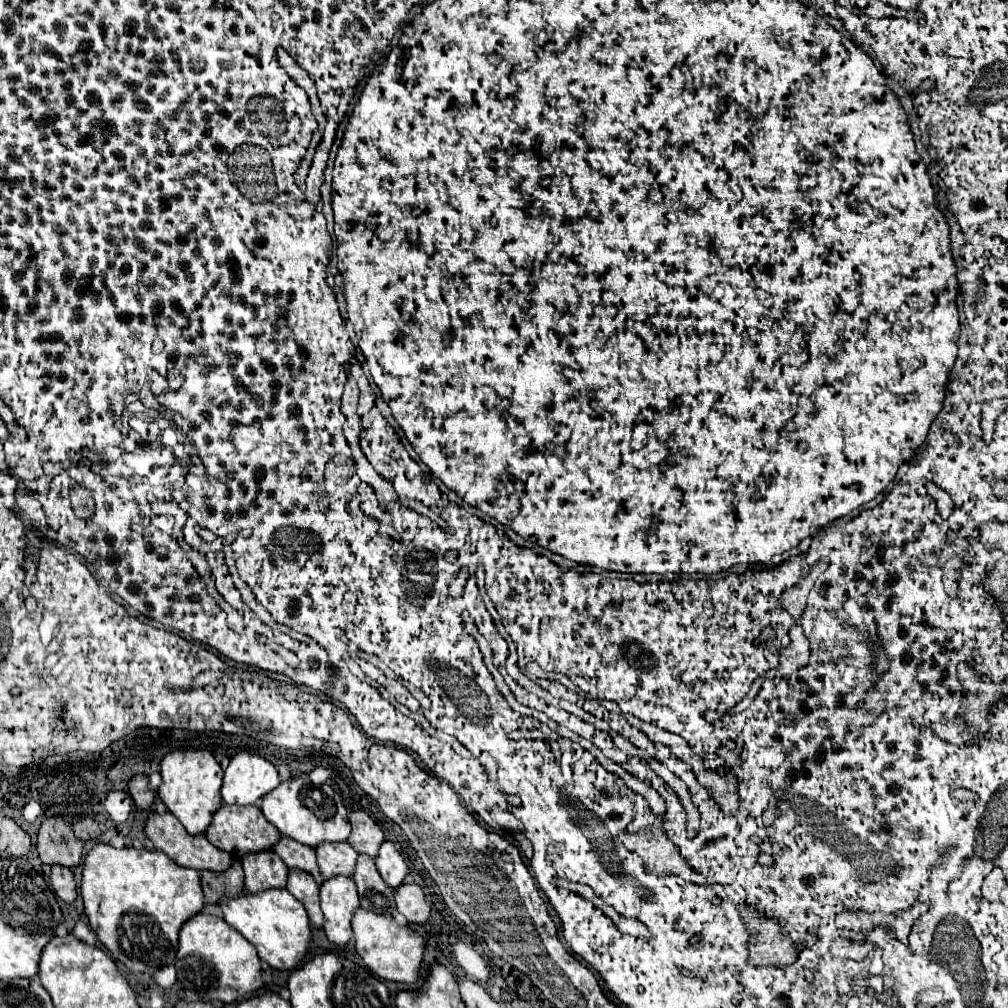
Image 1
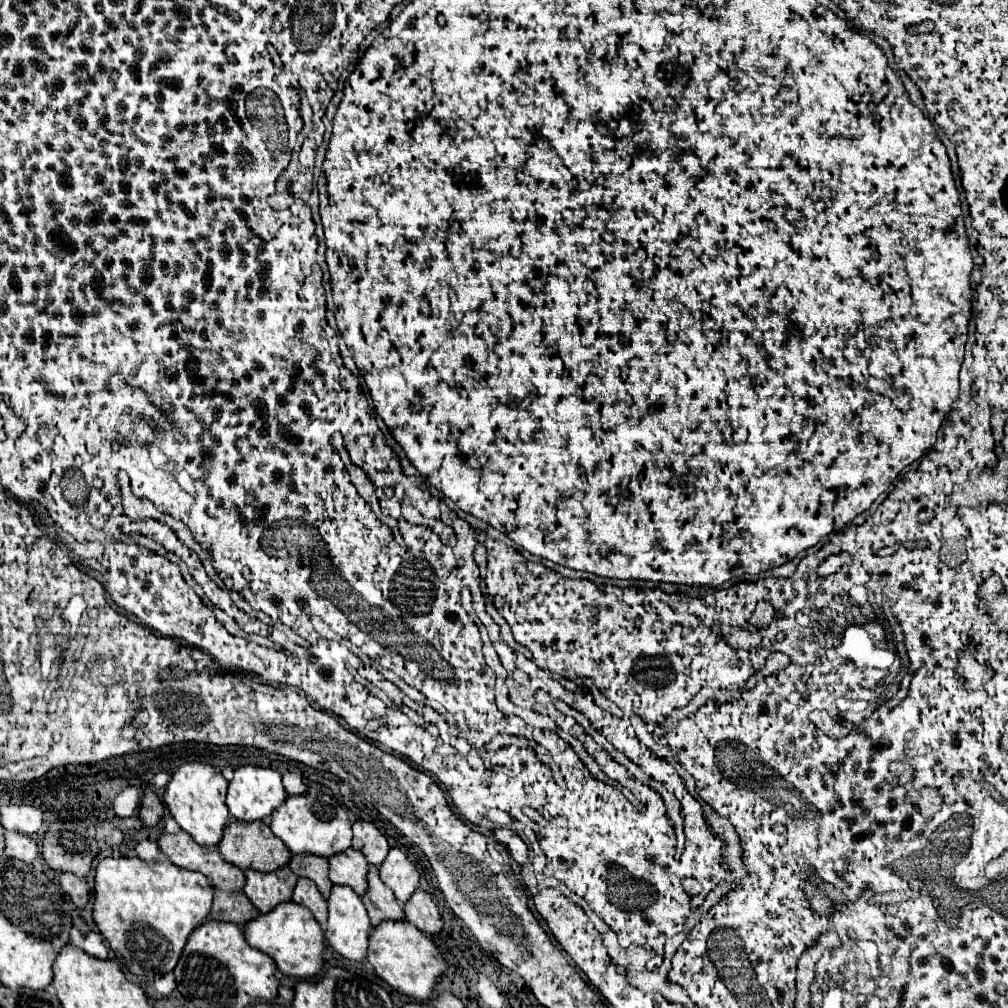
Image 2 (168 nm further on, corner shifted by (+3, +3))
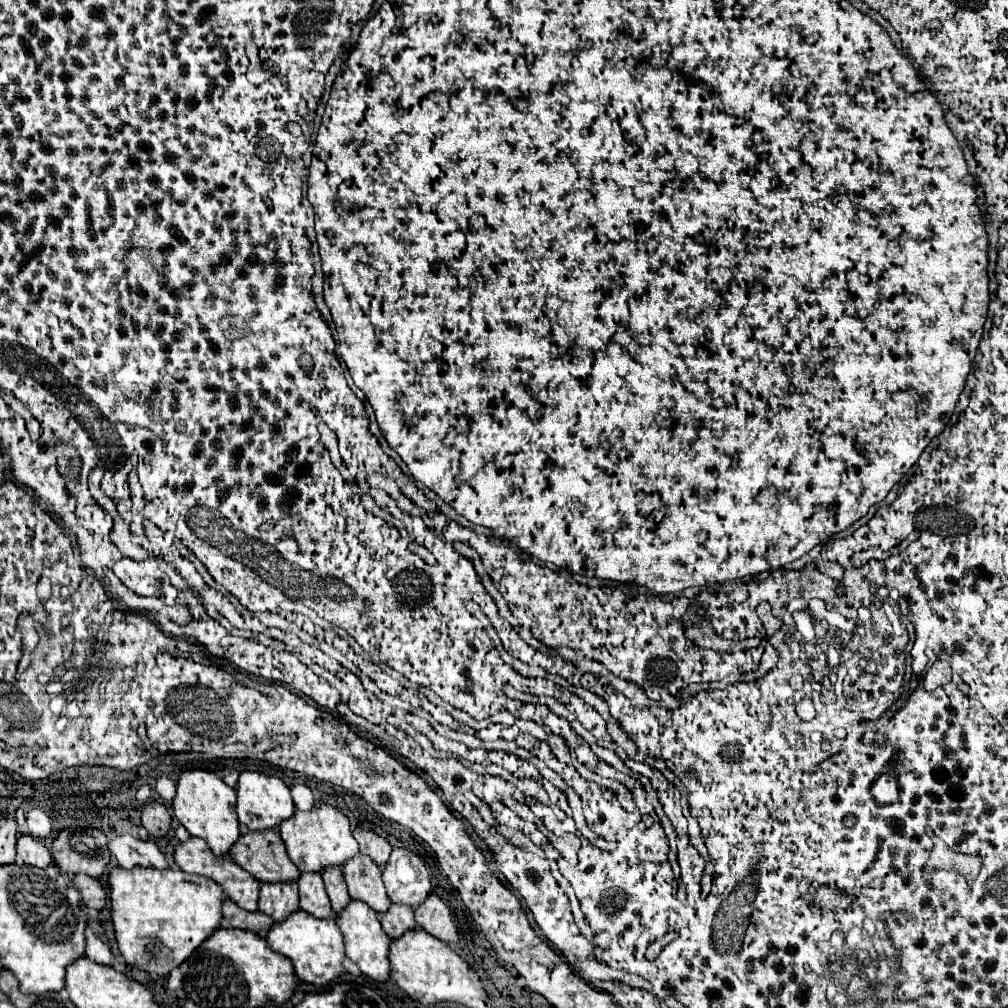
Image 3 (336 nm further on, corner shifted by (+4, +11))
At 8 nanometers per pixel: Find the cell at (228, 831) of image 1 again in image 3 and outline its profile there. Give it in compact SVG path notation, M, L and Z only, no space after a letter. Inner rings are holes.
M273 829L269 833L247 833L231 849L231 859L261 883L299 881L299 869L287 857L285 845Z

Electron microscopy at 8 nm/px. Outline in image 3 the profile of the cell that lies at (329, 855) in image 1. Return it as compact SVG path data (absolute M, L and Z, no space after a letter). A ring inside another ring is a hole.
M355 857L355 861L349 861L343 867L343 873L353 899L367 903L377 913L385 913L389 909L391 899L385 893L381 871L369 857Z

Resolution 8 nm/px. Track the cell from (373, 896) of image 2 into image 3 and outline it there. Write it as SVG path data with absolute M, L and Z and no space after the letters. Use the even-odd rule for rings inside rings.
M391 905L387 913L381 915L381 925L385 929L385 933L391 937L391 939L399 939L401 935L405 935L407 931L413 931L417 929L417 923L415 923L415 915L413 915L413 909L407 907L407 905Z

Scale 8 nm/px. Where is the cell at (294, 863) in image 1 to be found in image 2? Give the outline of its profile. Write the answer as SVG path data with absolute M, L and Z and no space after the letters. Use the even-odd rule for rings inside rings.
M292 855L288 867L298 875L298 877L308 877L316 883L318 891L328 897L332 889L332 881L328 879L328 859L318 857L318 855Z

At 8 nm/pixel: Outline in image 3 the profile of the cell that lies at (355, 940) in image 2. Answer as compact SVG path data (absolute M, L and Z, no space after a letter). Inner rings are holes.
M351 901L349 907L337 915L337 925L341 927L343 935L345 935L345 953L347 957L359 965L359 969L363 971L363 975L371 977L373 981L385 983L389 981L389 945L391 939L387 937L387 933L383 933L381 921L379 921L379 913L375 913L373 909L369 909L369 905L363 905L359 901Z

